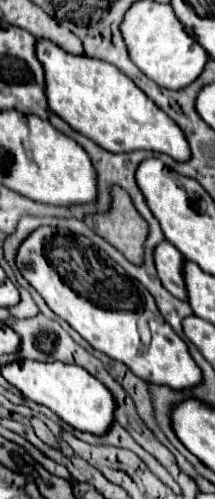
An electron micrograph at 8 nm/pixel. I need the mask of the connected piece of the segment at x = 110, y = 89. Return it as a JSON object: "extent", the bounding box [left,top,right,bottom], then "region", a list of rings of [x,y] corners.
{"extent":[36,40,190,162],"region":[[[38,40],[36,56],[40,56],[46,70],[46,96],[52,112],[104,150],[152,150],[168,154],[176,162],[190,158],[190,146],[180,126],[116,66],[96,58],[68,54],[48,40]]]}

